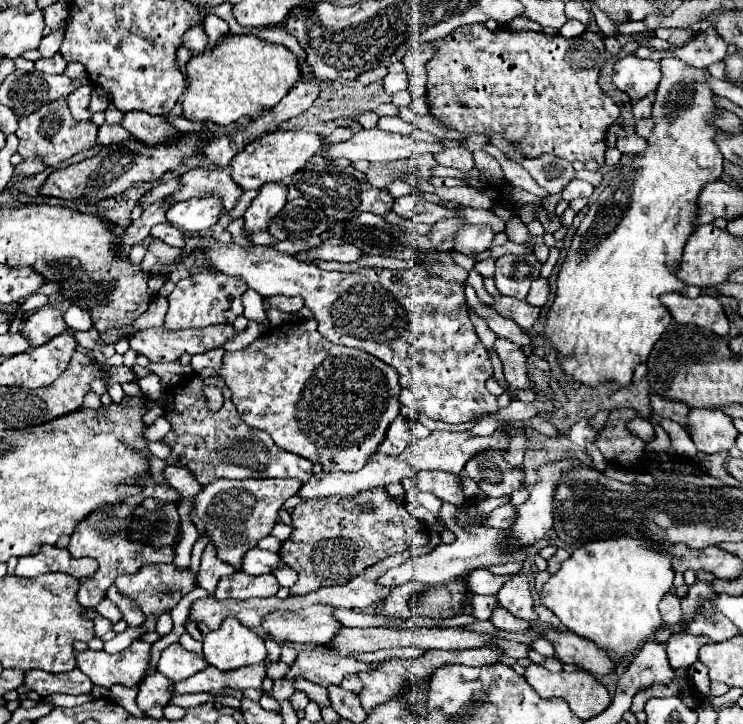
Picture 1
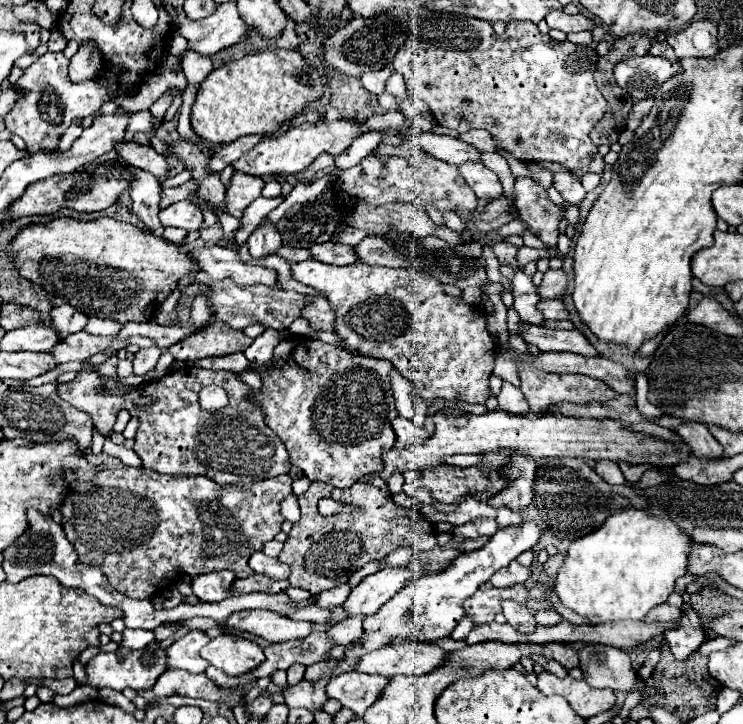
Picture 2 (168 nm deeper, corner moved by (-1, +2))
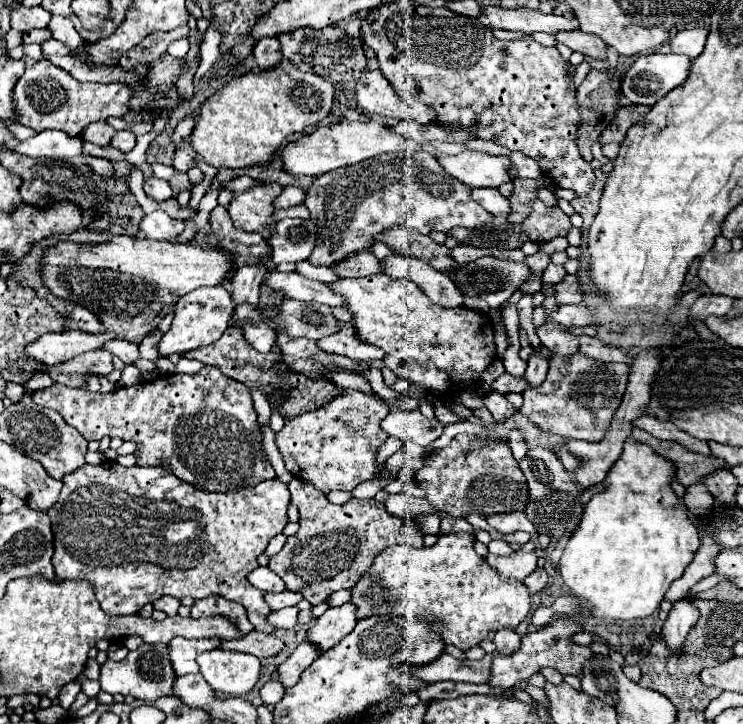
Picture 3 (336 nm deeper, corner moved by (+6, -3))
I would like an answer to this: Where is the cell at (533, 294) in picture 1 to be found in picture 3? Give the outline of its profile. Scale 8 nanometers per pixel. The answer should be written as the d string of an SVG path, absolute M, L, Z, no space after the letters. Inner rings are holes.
M567 275L561 283L555 285L557 303L579 303L583 299L583 289L579 287L577 275Z

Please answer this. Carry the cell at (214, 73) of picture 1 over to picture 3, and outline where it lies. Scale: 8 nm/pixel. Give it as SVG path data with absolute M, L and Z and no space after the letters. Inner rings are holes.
M285 59L281 61L279 67L271 71L247 73L239 79L233 79L217 95L213 95L199 111L199 121L193 129L191 145L197 151L197 155L215 169L223 167L243 169L253 165L265 165L271 163L275 151L289 135L303 133L307 127L323 121L331 113L333 101L335 101L335 87L329 81L325 81L315 73L301 73L295 65L291 65Z

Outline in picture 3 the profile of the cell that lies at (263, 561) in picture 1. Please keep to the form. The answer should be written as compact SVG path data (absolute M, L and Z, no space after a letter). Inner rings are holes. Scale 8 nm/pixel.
M257 567L255 571L249 573L249 583L261 591L269 591L269 593L279 593L285 591L285 583L269 569L269 567Z

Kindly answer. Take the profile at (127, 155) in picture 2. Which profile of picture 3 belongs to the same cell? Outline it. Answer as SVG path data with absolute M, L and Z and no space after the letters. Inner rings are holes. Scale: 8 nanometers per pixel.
M157 177L147 179L145 185L143 185L143 189L145 189L147 197L151 197L151 199L155 199L155 201L167 201L167 199L171 197L171 187L169 187L169 183L163 181L163 179L157 179Z

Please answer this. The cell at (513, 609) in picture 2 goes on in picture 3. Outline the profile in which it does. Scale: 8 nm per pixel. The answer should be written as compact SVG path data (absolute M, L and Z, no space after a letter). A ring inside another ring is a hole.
M503 627L503 629L499 629L499 631L495 633L493 641L495 641L495 647L497 647L497 649L495 649L497 655L511 655L511 653L515 653L515 651L519 649L521 637L517 635L515 629Z

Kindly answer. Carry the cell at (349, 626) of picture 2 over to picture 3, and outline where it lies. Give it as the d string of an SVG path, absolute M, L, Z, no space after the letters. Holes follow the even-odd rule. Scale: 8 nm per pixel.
M305 639L301 645L297 645L297 649L277 667L281 685L283 685L285 689L297 685L301 673L303 673L303 671L307 669L307 665L309 665L313 659L317 659L317 657L319 657L319 649L317 649L313 643L309 643L307 639Z

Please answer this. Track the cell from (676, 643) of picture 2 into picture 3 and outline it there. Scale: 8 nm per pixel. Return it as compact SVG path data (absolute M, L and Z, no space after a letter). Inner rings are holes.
M681 599L673 603L663 623L663 639L673 653L681 653L683 641L691 631L691 627L697 623L697 619L699 619L699 609L691 601Z

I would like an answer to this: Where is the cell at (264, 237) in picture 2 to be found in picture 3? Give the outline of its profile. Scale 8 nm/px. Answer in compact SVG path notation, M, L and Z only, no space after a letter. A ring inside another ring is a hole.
M243 265L233 275L233 289L231 297L237 305L257 305L259 303L259 289L261 279L267 273L263 265Z

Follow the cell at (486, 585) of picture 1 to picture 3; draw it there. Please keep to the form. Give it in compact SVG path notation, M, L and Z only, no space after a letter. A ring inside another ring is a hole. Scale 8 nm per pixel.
M517 551L517 553L511 553L511 555L487 555L485 557L487 563L497 569L501 573L501 577L505 579L513 578L517 581L523 582L527 575L531 575L537 567L537 555L535 553L523 553L523 551Z

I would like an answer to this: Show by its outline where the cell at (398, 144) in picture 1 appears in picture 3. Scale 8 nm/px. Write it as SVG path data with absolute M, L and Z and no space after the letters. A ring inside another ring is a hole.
M463 151L455 157L439 155L439 163L445 171L469 187L499 187L513 181L509 175L511 161L507 157L493 157L479 151Z

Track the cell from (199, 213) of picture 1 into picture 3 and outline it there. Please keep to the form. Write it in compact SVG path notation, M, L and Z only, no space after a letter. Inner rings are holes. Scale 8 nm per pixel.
M153 211L145 215L139 223L139 231L145 235L145 239L153 241L173 241L183 231L183 221L171 219L163 211Z

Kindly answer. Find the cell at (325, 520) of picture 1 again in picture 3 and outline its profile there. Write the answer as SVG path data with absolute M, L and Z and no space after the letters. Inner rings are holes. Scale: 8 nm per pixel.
M291 479L289 491L291 503L299 507L301 527L271 559L269 569L285 581L289 591L299 591L311 605L323 603L335 591L351 589L381 549L395 543L424 547L424 534L413 519L389 515L385 505L375 499L349 499L343 505L333 505L319 489L301 479Z

